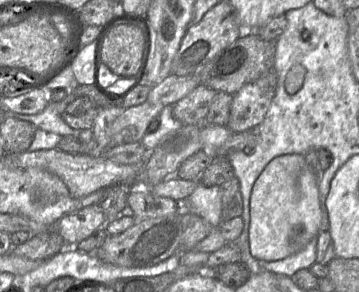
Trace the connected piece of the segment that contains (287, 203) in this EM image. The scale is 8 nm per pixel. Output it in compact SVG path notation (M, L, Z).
M304 155L274 158L255 181L249 207L249 247L257 260L284 259L316 238L320 230L328 231L326 207L320 203L318 175Z

